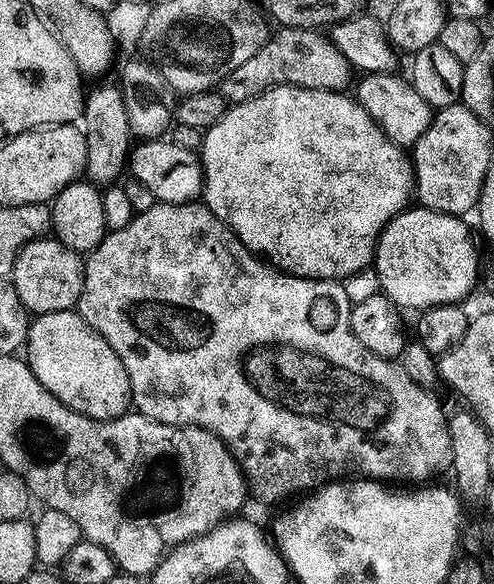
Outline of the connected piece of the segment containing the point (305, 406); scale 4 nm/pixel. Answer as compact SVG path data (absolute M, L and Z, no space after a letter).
M201 201L185 202L184 204L168 204L167 202L155 202L149 206L147 210L139 210L135 213L134 219L124 228L112 230L103 238L100 245L84 258L86 271L84 272L84 292L80 296L76 313L93 328L100 336L104 336L104 340L108 340L108 344L112 348L112 352L116 352L116 356L120 356L120 364L124 364L124 372L128 372L128 380L130 381L130 397L132 406L137 413L142 414L146 418L150 418L153 422L159 422L171 428L197 428L206 431L207 434L219 438L222 445L234 457L237 463L241 477L250 485L250 490L262 502L282 502L285 498L290 498L293 494L297 496L305 495L307 492L317 491L318 487L326 485L327 482L336 482L339 480L373 480L383 484L406 484L402 482L414 482L410 484L426 484L429 478L434 478L437 474L442 474L447 469L451 469L454 453L452 452L452 440L449 438L449 428L447 426L448 414L447 411L442 411L442 406L436 399L432 398L432 394L420 384L416 384L411 377L408 376L402 365L397 361L389 358L381 358L372 352L368 352L368 348L364 348L364 344L360 344L360 340L356 340L356 336L352 332L352 324L350 323L350 308L351 303L348 296L344 292L342 282L331 280L329 278L298 278L294 274L285 273L273 265L267 264L259 255L253 254L235 234L228 229L225 222L221 218L217 218L208 207Z

